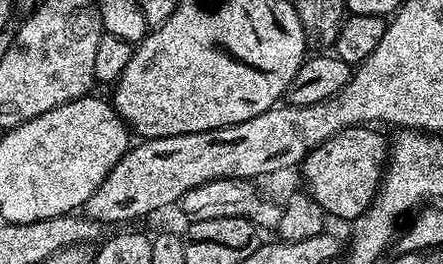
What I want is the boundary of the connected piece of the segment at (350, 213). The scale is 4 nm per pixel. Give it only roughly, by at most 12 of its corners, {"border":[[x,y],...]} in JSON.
{"border":[[371,125],[303,158],[305,191],[328,216],[370,209],[389,158]]}

